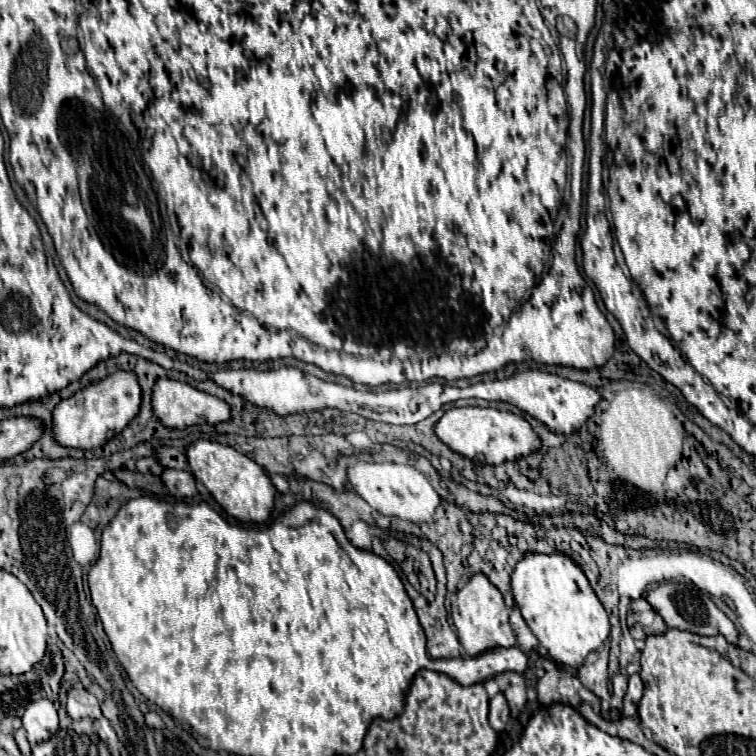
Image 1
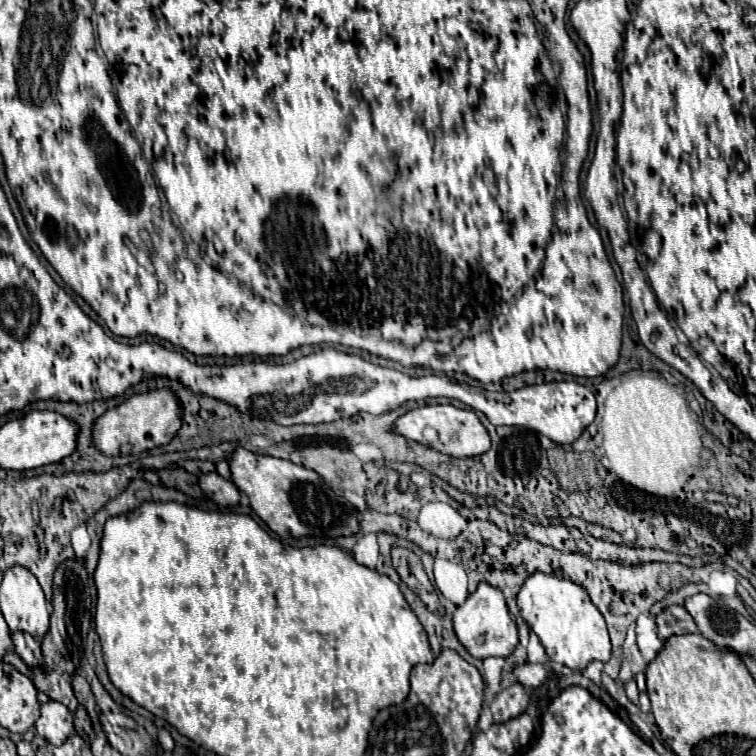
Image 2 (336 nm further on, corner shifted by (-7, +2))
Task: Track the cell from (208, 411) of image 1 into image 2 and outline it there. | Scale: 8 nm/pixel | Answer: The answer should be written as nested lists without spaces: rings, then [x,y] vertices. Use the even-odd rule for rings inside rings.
[[[166,388],[150,390],[148,394],[136,394],[94,420],[92,440],[96,440],[96,448],[100,448],[100,452],[104,452],[106,456],[118,456],[122,444],[130,444],[134,454],[152,450],[168,444],[174,438],[180,428],[180,414],[182,408],[178,404],[178,398]]]

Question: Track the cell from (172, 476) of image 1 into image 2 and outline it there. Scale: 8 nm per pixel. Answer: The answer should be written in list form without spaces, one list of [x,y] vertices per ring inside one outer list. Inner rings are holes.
[[[210,472],[200,476],[200,488],[208,498],[212,498],[218,506],[228,508],[240,502],[240,490],[232,480],[222,478],[218,472]]]

